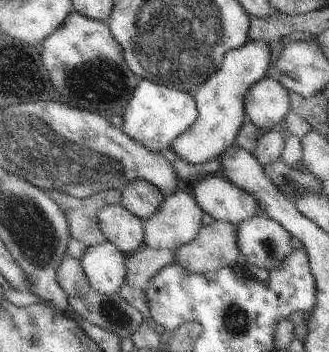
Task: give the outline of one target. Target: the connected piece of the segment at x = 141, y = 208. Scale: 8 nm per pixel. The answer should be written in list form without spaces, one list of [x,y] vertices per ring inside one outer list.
[[[142,179],[131,180],[120,192],[122,196],[118,203],[142,220],[150,218],[167,195],[150,181]]]

